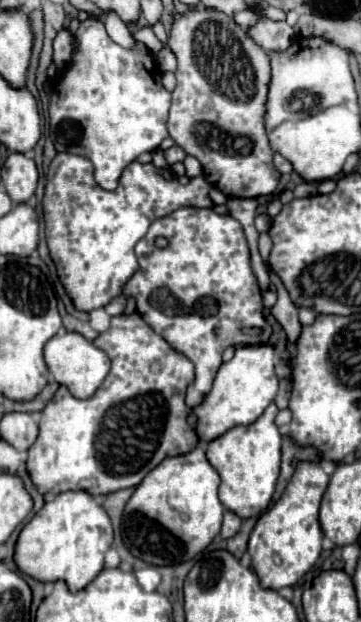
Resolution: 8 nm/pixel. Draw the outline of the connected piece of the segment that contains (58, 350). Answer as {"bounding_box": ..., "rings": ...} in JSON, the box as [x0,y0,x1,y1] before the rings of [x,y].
{"bounding_box":[45,332,111,398],"rings":[[[61,332],[53,336],[45,344],[45,364],[53,372],[55,380],[67,386],[75,398],[89,398],[101,386],[111,366],[109,356],[101,348],[97,348],[91,340],[85,340],[77,332]]]}

